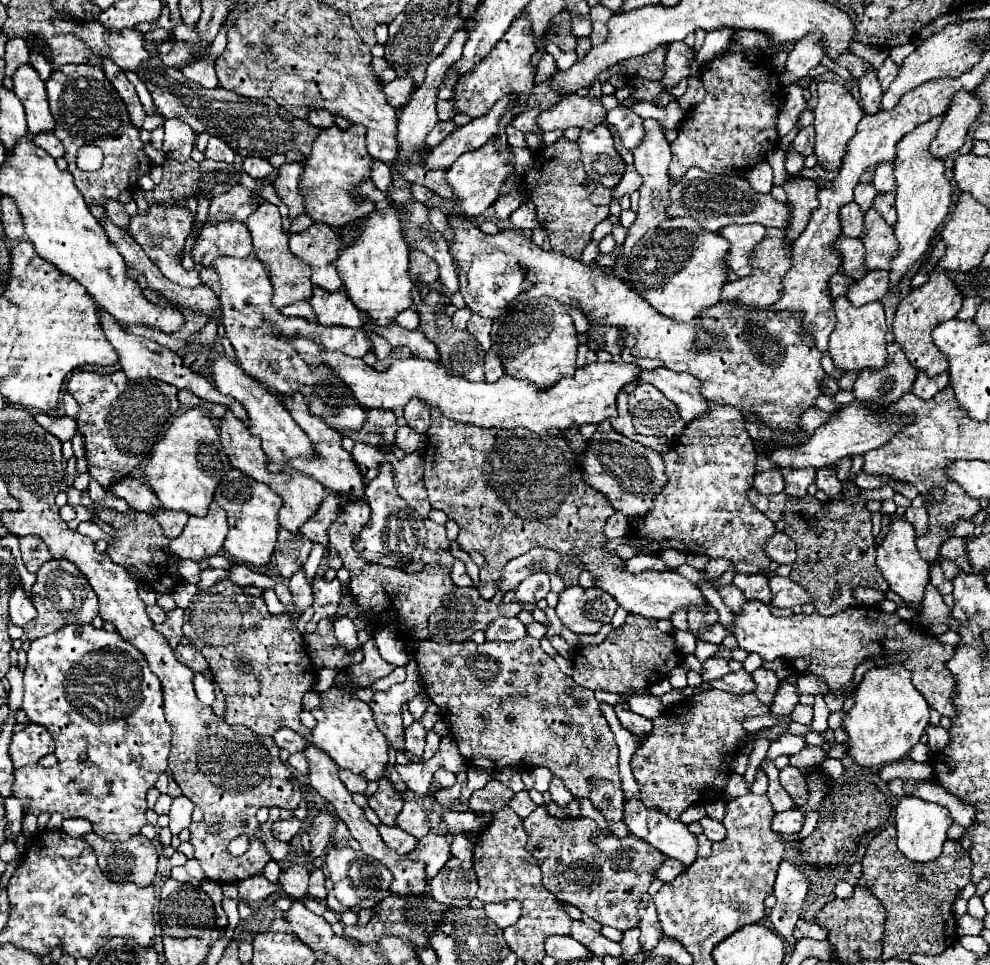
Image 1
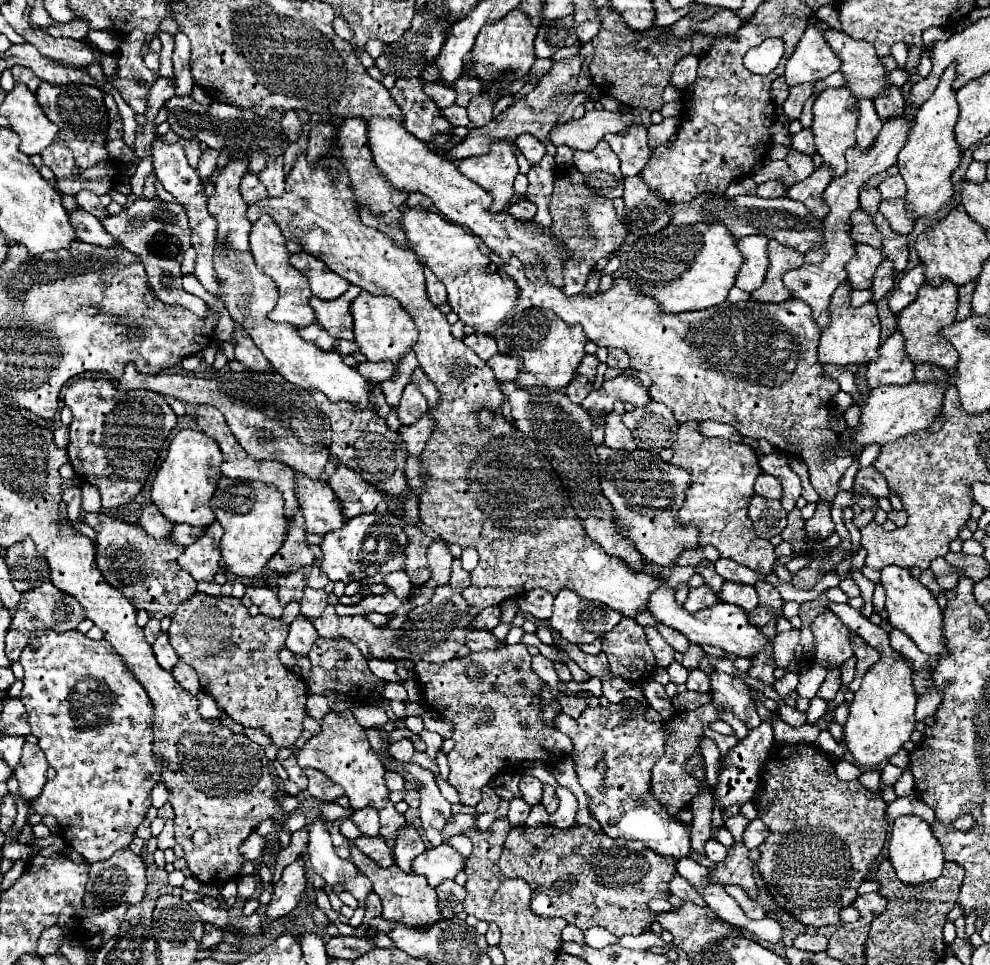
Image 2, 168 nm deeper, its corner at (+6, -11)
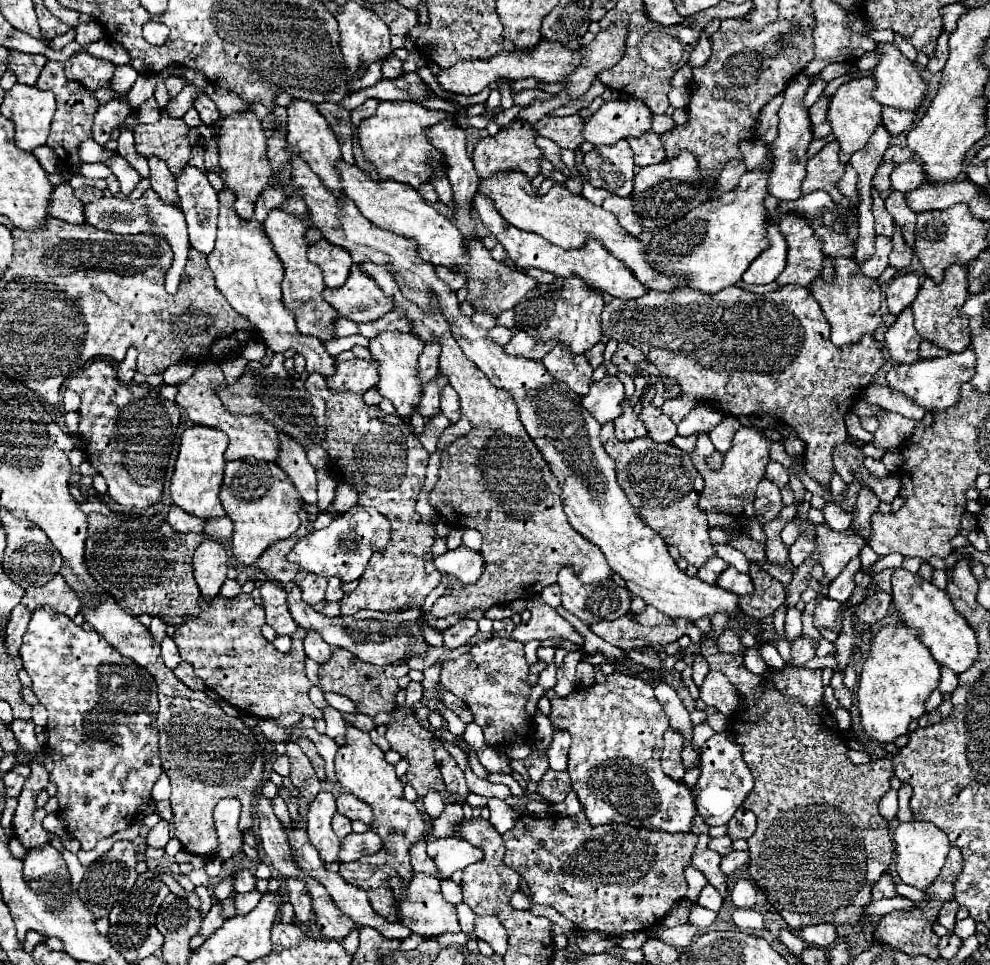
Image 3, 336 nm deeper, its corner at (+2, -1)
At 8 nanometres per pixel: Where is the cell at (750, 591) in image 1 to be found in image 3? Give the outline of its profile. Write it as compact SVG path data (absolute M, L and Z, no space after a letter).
M732 566L726 568L726 570L720 574L720 578L718 578L716 584L718 584L720 588L724 588L724 590L730 590L730 592L738 594L738 596L744 596L744 594L752 594L752 592L754 592L754 586L752 586L750 576L738 572L738 570L732 568Z

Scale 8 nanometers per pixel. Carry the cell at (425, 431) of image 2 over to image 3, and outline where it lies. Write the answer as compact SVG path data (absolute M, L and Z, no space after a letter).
M438 376L436 380L432 380L426 388L424 388L424 394L420 398L420 414L422 418L430 418L430 416L436 416L440 412L440 388L448 384L448 380L444 376Z

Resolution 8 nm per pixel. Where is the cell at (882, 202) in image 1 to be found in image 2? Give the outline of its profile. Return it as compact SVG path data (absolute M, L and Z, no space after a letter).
M904 198L882 200L880 212L888 218L890 226L894 230L898 230L900 234L910 234L912 228L914 228L914 224L916 224L916 216L906 210L906 200Z

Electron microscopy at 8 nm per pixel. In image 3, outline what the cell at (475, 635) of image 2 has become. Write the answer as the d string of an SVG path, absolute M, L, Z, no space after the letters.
M460 620L458 624L446 628L442 632L446 648L460 648L464 646L474 634L478 632L478 624L474 620Z

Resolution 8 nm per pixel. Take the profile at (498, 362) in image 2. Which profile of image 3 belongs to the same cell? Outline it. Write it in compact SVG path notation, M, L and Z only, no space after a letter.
M516 332L512 336L512 340L504 346L506 354L510 356L522 356L522 358L530 358L530 360L542 360L546 356L546 352L554 346L554 342L546 342L546 344L538 344L534 338L530 338L526 332Z

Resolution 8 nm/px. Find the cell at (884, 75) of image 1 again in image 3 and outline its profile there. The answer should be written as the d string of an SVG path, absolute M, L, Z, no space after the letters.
M892 106L882 108L882 124L894 136L900 134L900 132L906 132L912 122L914 122L912 110L898 110L898 108L892 108Z

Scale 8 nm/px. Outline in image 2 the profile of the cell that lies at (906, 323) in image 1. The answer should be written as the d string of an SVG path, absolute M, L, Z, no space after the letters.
M944 280L940 288L934 288L930 284L922 284L918 290L918 298L906 306L898 314L898 330L906 338L906 352L912 362L930 362L944 370L950 370L958 362L958 352L940 336L940 330L954 322L956 318L956 304L958 304L958 286L950 280Z

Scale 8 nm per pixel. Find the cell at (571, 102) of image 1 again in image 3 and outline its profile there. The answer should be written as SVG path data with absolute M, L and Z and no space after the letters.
M642 100L604 102L584 120L582 138L592 144L612 144L628 136L640 136L650 130L650 114Z

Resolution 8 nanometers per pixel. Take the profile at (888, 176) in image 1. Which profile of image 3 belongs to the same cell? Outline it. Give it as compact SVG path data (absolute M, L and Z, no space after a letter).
M908 160L904 164L898 164L890 176L892 180L892 190L898 192L912 192L914 188L918 188L920 184L924 184L924 176L922 176L922 168L916 160Z

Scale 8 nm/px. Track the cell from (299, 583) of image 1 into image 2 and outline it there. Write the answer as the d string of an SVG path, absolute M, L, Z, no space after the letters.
M298 616L290 624L290 632L288 632L288 638L286 638L286 648L290 652L308 656L316 640L318 640L318 632L314 632L314 626L310 624L310 620L306 620L304 616Z

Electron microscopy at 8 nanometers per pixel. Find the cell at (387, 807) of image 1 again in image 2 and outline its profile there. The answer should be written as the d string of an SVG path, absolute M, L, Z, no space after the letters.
M366 806L366 808L354 810L348 818L358 826L358 830L360 830L362 834L366 834L366 836L378 836L380 822L378 822L378 812L376 812L376 808Z

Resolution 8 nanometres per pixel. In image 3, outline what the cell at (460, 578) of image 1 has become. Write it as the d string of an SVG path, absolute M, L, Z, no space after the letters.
M458 546L456 550L448 550L446 554L438 556L434 560L434 566L442 574L452 574L462 584L472 584L480 578L482 568L484 568L484 560L482 560L480 552L474 552L466 546Z

